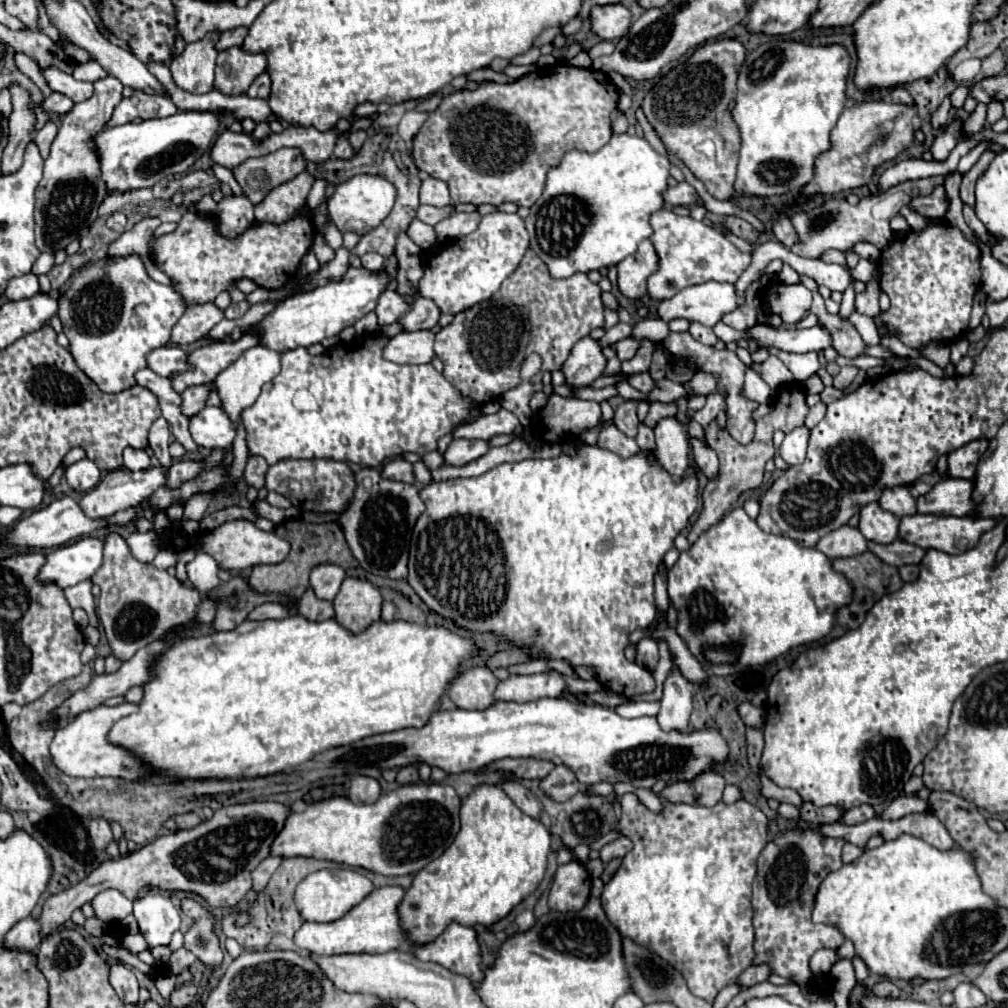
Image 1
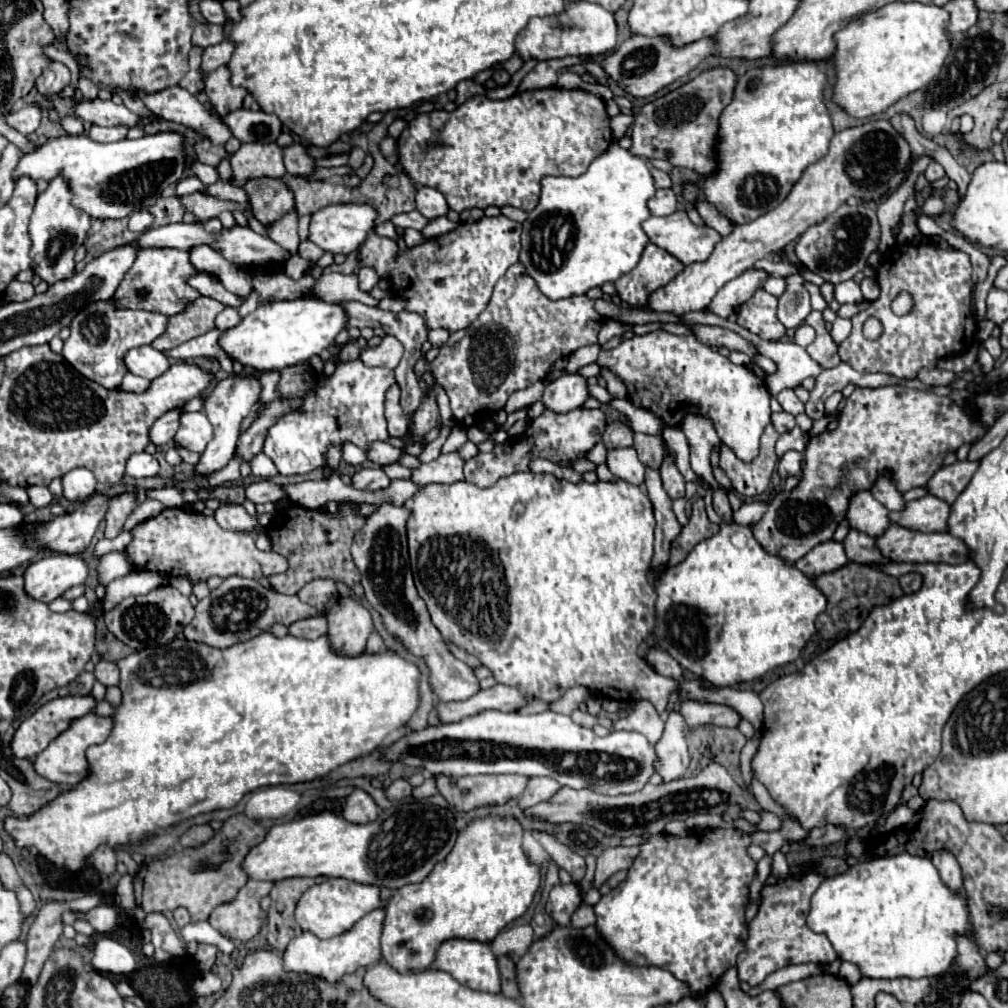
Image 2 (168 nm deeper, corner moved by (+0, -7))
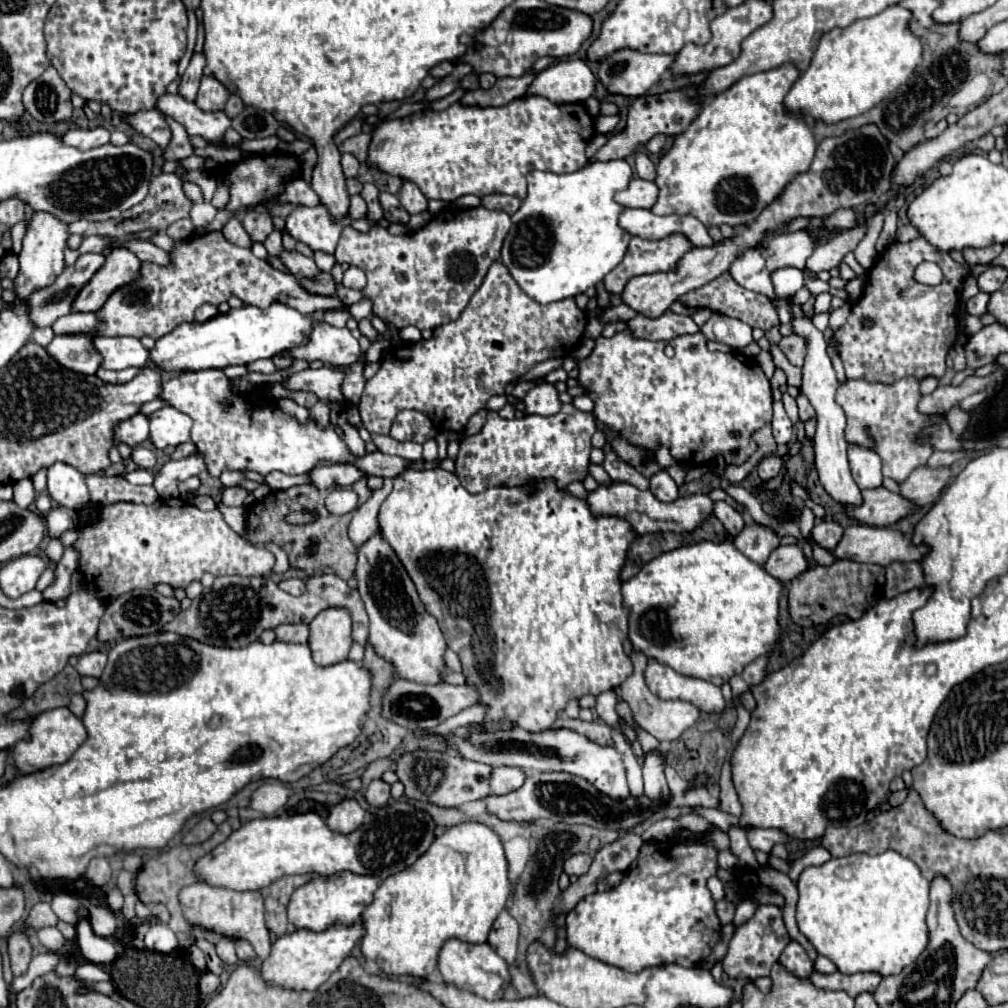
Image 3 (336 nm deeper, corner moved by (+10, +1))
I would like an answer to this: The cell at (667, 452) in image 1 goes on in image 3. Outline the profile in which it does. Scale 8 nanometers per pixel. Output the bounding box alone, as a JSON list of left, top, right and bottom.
[650,471,678,503]

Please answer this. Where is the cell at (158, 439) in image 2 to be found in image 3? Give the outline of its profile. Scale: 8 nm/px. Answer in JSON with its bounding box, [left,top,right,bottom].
[114,413,148,447]

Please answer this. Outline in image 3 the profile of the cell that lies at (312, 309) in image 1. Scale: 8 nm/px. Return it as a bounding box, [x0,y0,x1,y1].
[148,303,316,371]

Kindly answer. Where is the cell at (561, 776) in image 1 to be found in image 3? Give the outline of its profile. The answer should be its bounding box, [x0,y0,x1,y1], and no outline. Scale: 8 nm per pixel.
[490,767,526,795]

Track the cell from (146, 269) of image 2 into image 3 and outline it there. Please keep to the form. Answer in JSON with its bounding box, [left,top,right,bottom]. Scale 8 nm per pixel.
[72,247,142,311]

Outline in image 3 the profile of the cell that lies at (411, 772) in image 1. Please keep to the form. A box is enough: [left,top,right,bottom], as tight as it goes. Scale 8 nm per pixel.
[364,779,390,807]

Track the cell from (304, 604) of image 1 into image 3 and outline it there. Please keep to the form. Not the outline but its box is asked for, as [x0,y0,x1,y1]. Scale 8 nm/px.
[276,625,308,643]

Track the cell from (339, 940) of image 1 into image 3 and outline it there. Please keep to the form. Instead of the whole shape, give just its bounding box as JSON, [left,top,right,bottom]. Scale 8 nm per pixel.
[262,923,364,991]

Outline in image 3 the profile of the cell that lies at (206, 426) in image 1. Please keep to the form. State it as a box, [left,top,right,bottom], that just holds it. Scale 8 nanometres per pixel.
[150,405,192,449]

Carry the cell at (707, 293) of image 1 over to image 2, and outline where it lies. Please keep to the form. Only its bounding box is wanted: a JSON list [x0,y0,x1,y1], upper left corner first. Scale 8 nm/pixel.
[706,269,768,319]

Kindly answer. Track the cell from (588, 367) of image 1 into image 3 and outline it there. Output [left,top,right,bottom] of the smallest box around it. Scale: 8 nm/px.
[524,383,562,417]

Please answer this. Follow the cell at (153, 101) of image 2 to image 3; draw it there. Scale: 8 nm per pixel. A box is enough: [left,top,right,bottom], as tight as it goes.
[158,95,230,143]

